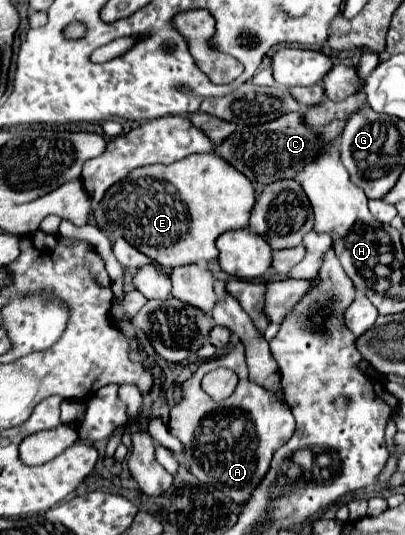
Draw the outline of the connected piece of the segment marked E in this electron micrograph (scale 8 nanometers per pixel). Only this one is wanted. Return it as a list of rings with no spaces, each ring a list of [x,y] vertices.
[[[195,153],[171,165],[145,165],[133,169],[125,179],[115,183],[99,203],[93,205],[93,215],[101,231],[115,233],[115,229],[119,229],[119,237],[129,241],[135,249],[151,257],[155,263],[163,267],[179,267],[189,265],[187,261],[201,263],[215,259],[219,255],[215,239],[229,229],[247,227],[247,217],[253,205],[255,191],[251,181],[243,173],[239,173],[219,155]]]

